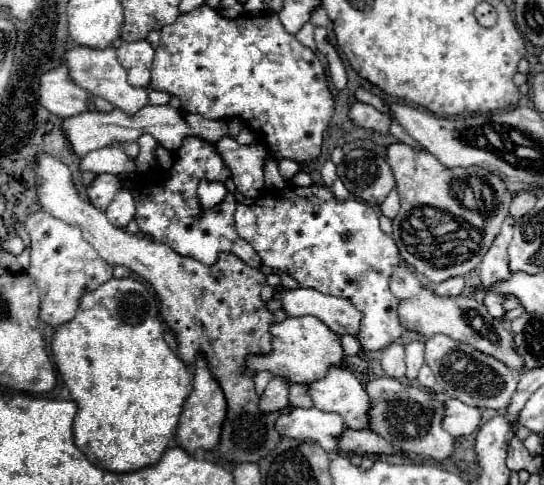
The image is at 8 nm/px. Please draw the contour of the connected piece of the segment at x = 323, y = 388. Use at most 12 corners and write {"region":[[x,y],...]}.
{"region":[[344,367],[308,385],[314,407],[368,427],[368,395]]}

